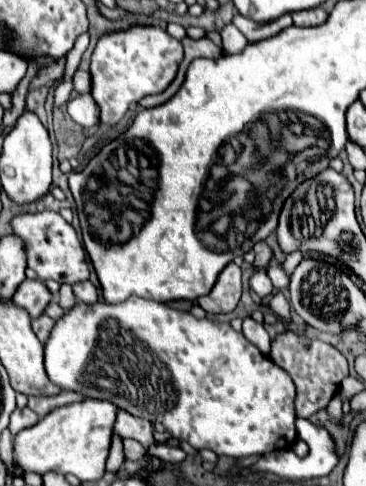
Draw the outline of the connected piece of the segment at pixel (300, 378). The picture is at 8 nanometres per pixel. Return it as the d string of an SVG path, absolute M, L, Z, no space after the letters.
M292 331L278 335L278 339L272 343L270 357L292 377L296 385L296 415L304 419L308 419L320 409L326 409L332 395L336 395L340 381L348 375L348 361L342 357L338 349L334 349L324 341L312 341L308 337L300 337Z

